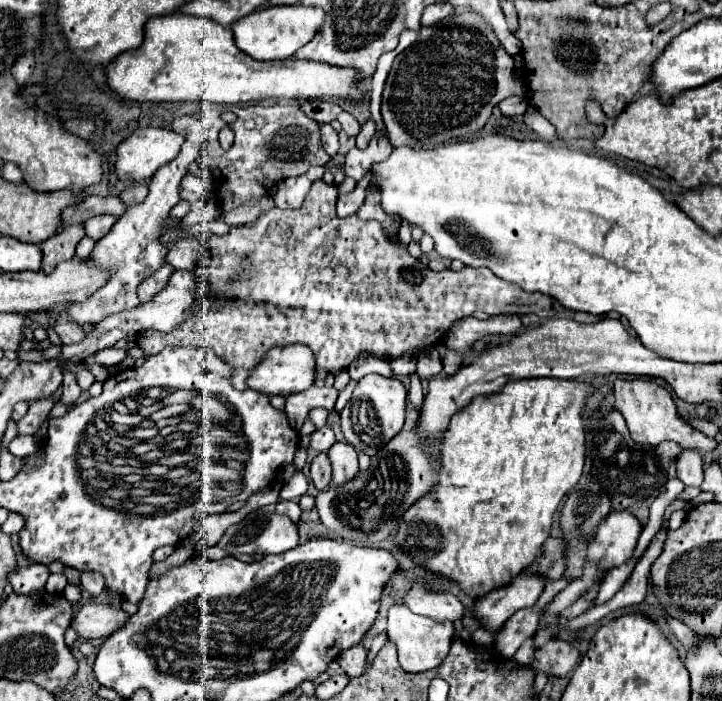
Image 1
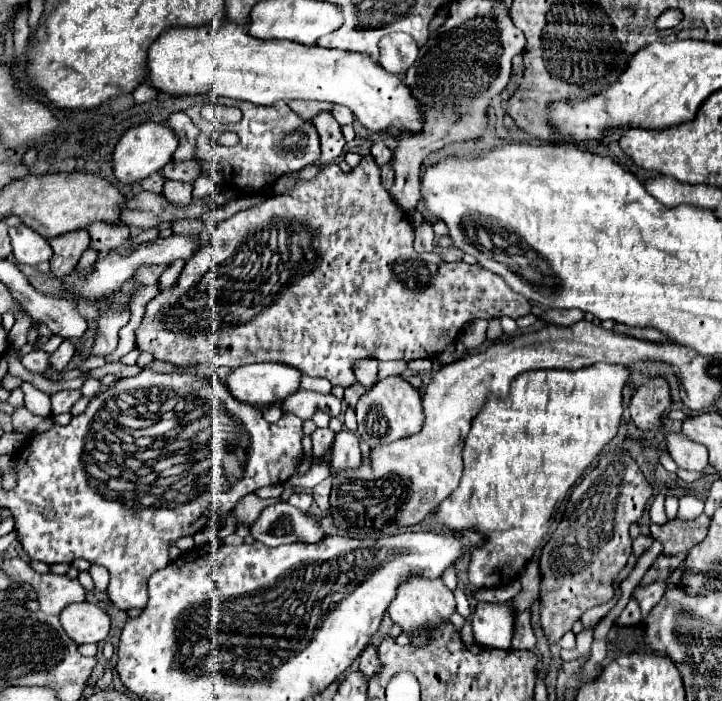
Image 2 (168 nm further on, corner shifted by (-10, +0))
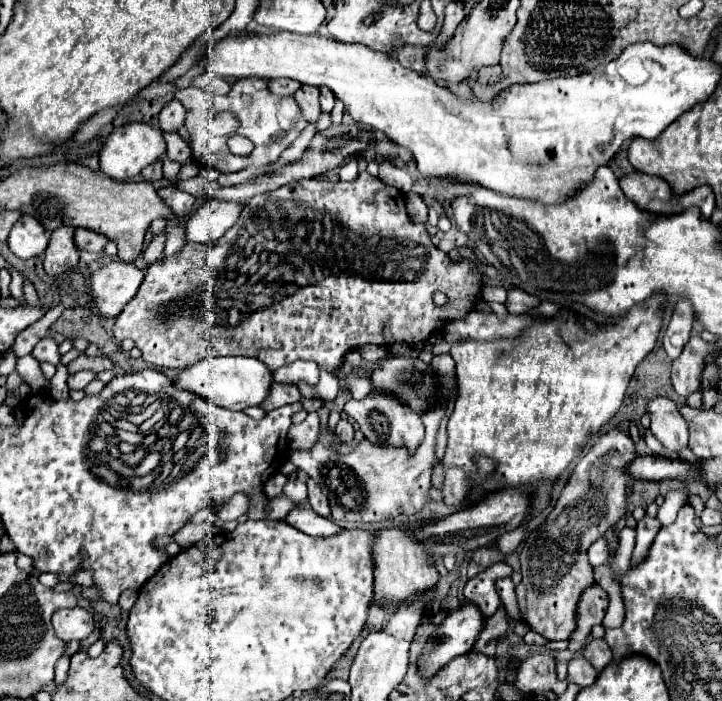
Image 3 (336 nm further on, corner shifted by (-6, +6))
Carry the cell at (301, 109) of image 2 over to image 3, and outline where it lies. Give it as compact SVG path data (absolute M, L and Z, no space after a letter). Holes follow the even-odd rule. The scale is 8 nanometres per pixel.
M268 80L268 88L270 88L270 92L274 92L278 96L294 96L294 92L300 88L300 84L294 80Z

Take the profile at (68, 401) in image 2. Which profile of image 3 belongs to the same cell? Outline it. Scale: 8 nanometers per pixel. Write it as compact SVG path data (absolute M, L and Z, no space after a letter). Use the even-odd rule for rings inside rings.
M90 370L76 372L76 374L68 376L68 390L84 390L86 384L92 380L94 380L94 372L90 372Z

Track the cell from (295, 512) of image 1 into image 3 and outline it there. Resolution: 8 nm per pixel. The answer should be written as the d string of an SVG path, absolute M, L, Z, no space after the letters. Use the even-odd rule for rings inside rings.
M288 480L284 486L284 494L294 502L294 504L302 504L308 496L306 492L306 484L300 480Z

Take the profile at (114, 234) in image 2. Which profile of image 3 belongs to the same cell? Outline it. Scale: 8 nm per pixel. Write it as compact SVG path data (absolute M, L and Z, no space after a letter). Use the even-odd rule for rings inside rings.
M78 228L74 234L74 242L80 250L88 250L88 252L102 252L104 246L108 244L106 236L98 232L90 232L88 228Z

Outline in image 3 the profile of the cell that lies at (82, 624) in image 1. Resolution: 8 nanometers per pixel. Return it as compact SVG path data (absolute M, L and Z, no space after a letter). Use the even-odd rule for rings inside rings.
M82 606L64 608L64 610L54 612L52 626L54 626L56 636L64 642L84 640L94 630L94 616Z

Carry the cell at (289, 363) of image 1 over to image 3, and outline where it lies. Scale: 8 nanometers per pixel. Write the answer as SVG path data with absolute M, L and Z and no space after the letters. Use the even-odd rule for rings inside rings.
M226 356L226 358L206 358L182 370L176 378L176 384L184 390L190 390L210 400L216 406L230 410L246 410L248 406L260 406L262 400L266 400L266 394L270 394L274 378L272 372L260 360L244 356Z

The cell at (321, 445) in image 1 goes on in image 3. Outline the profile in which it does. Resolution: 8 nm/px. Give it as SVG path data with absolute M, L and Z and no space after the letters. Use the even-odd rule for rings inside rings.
M312 412L312 414L308 414L308 418L302 424L290 428L290 432L288 432L290 448L310 450L318 442L318 432L320 432L320 418L316 412Z

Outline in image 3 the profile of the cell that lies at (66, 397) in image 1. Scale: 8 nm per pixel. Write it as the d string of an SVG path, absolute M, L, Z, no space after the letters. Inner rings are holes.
M112 262L90 276L90 290L96 298L98 312L114 320L118 312L136 296L140 284L144 280L144 272L138 270L134 264L126 262Z

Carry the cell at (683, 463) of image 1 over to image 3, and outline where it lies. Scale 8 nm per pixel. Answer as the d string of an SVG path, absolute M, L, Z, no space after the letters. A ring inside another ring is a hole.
M658 396L648 402L646 408L652 416L650 430L662 442L662 446L670 452L680 452L688 448L688 424L682 420L678 406L664 396Z

